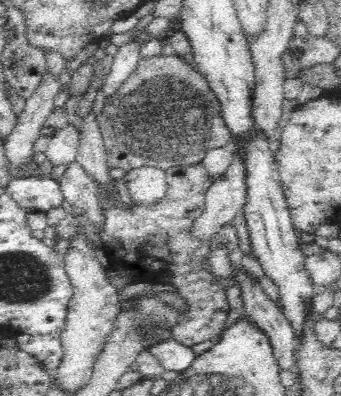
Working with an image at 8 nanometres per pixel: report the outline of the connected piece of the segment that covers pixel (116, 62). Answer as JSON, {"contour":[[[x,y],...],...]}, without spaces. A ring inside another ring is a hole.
{"contour":[[[132,37],[132,41],[118,47],[102,91],[105,99],[116,95],[122,89],[122,85],[130,73],[136,69],[138,61],[141,60],[140,47],[142,45],[144,43],[141,43],[136,37]]]}

